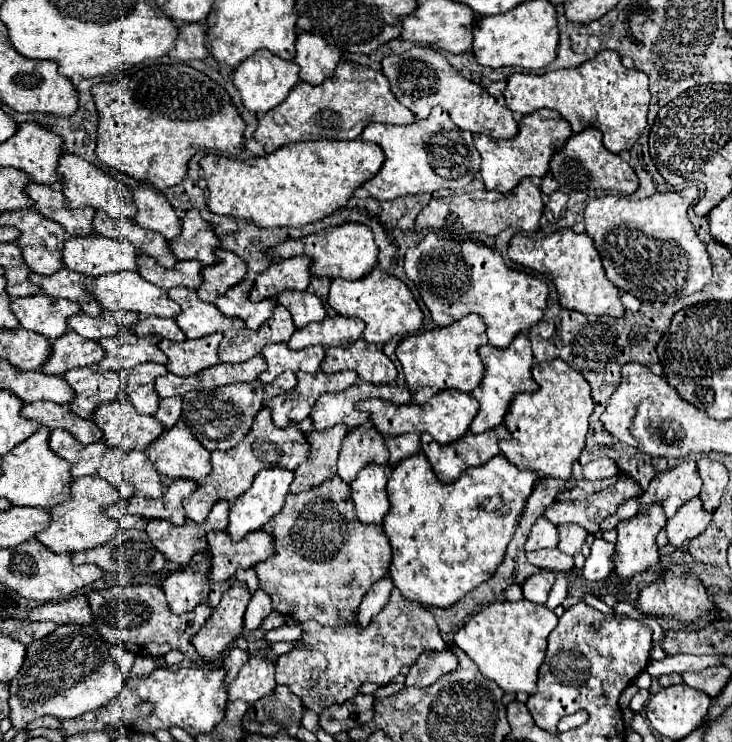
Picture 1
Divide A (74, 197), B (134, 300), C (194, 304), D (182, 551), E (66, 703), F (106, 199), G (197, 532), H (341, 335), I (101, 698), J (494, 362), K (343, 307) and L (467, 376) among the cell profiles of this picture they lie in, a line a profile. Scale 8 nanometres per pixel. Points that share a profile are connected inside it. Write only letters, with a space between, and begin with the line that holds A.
A F
B
C
D G
E I
H
J
K
L

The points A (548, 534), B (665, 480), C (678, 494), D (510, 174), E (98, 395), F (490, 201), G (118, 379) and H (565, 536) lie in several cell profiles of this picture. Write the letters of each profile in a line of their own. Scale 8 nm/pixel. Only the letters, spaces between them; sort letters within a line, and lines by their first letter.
A
B C
D
E G
F
H

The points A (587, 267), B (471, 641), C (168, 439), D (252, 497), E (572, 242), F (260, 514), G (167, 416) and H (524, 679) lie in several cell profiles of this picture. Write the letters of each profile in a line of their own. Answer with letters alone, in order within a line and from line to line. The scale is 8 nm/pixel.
A E
B H
C
D F
G

